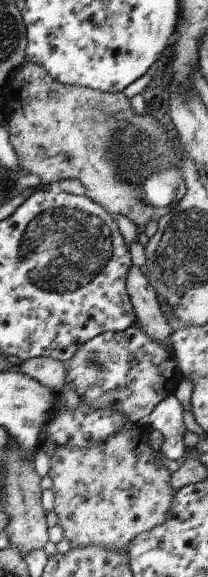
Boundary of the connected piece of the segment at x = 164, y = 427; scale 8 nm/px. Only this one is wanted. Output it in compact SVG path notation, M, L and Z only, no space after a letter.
M175 395L168 396L156 407L156 410L147 417L152 429L163 434L163 444L160 451L169 459L177 459L181 464L186 460L188 449L183 442L185 422L183 422L183 409L181 402Z

